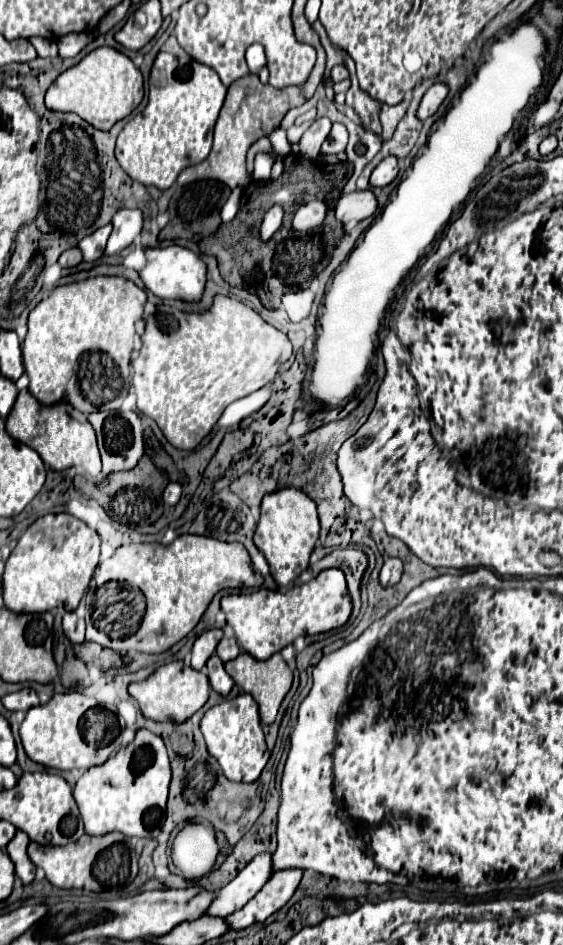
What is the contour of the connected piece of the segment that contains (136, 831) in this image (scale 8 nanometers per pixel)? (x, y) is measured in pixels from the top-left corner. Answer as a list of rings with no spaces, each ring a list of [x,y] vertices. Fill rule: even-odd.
[[[138,730],[132,744],[110,756],[104,764],[84,772],[76,782],[74,800],[86,834],[102,836],[122,832],[136,838],[158,838],[166,816],[170,776],[170,760],[162,738],[148,730]]]

